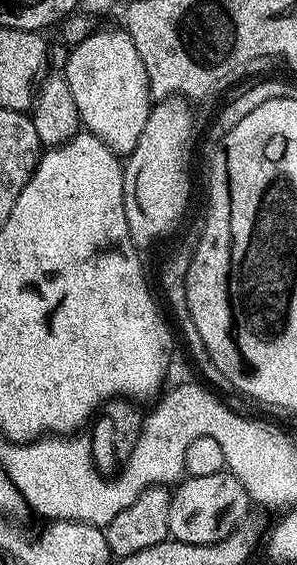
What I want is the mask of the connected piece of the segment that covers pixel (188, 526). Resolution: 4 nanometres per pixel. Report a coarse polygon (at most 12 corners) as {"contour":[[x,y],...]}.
{"contour":[[224,470],[171,492],[170,539],[224,540],[244,523],[247,490]]}

